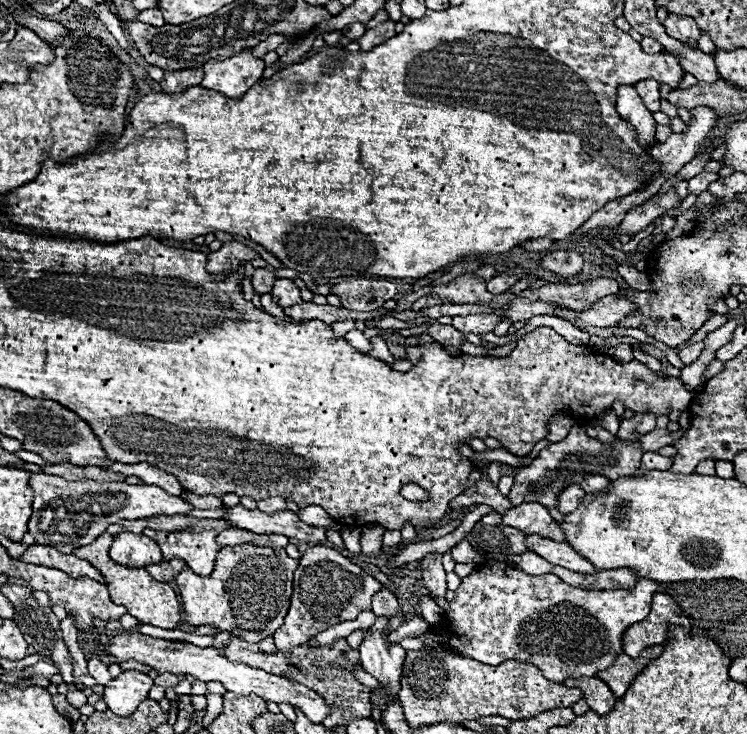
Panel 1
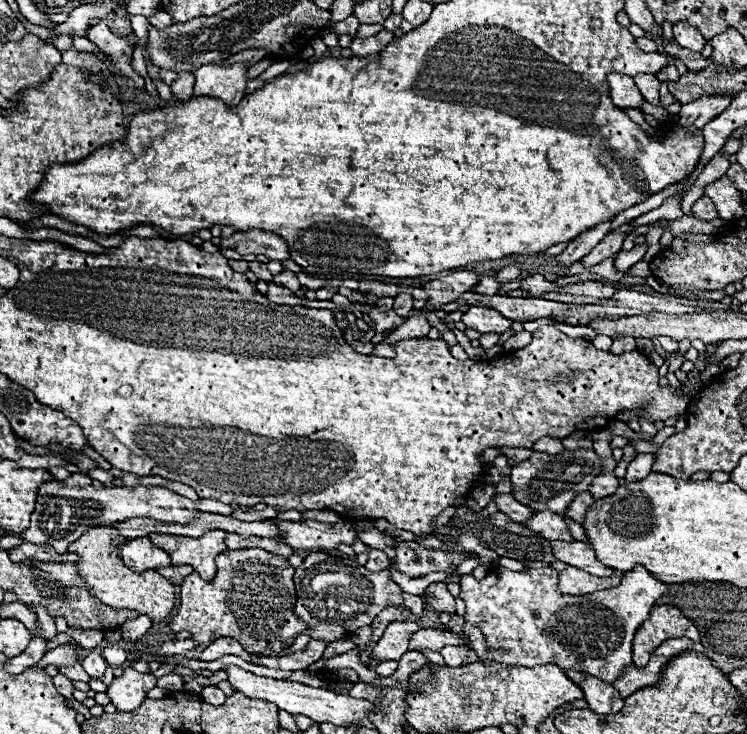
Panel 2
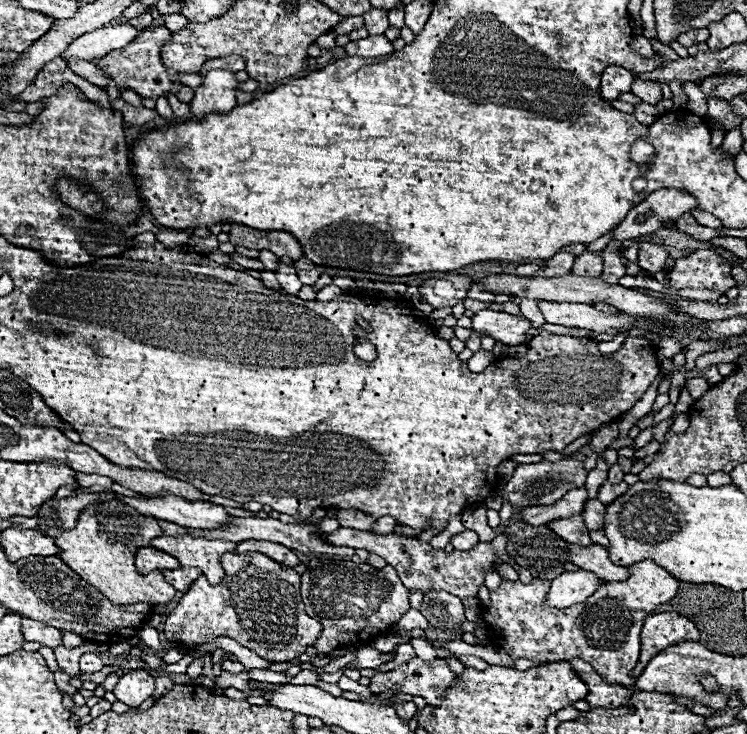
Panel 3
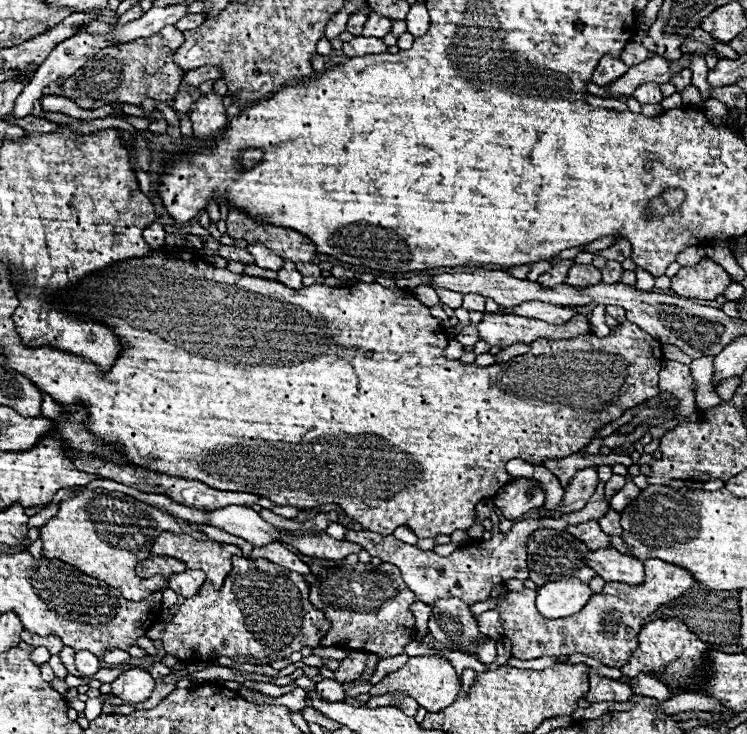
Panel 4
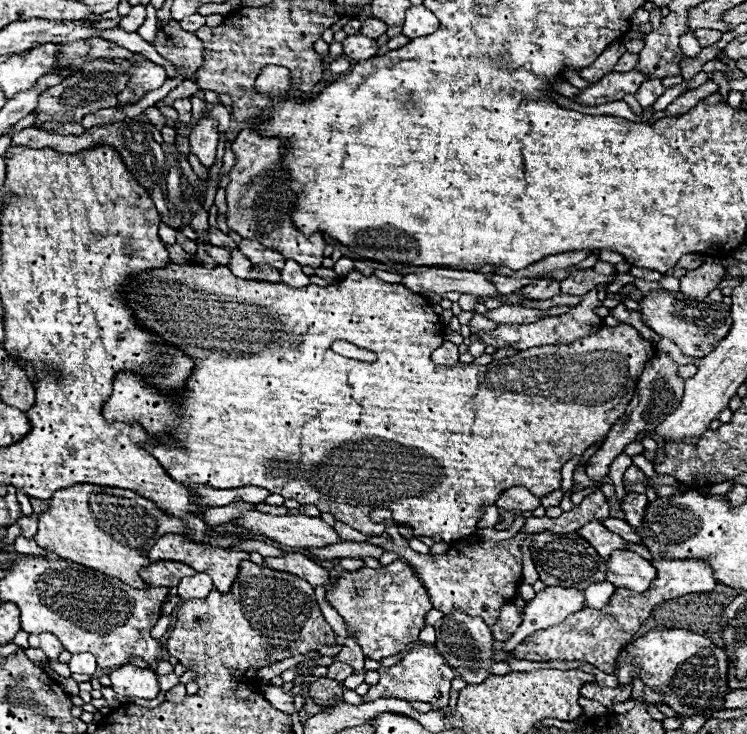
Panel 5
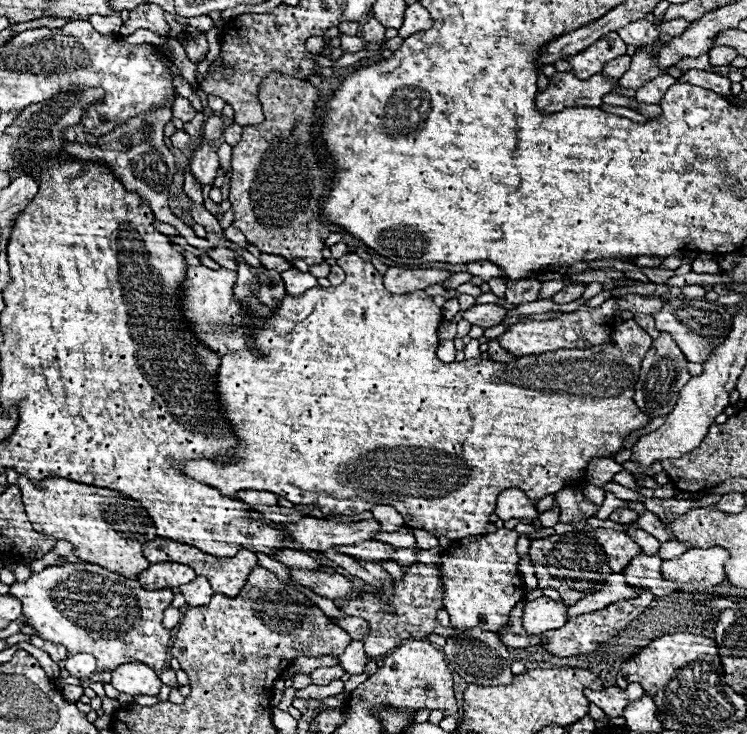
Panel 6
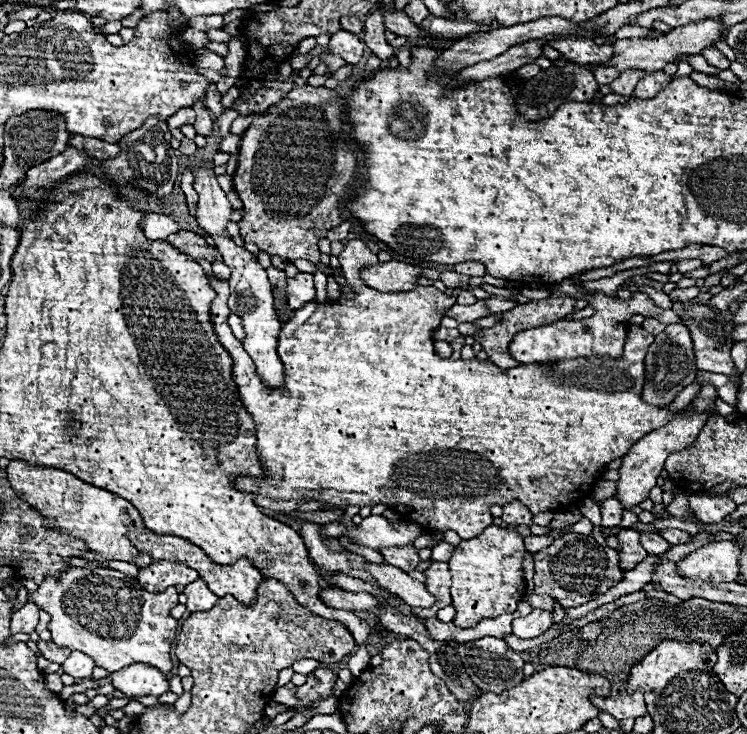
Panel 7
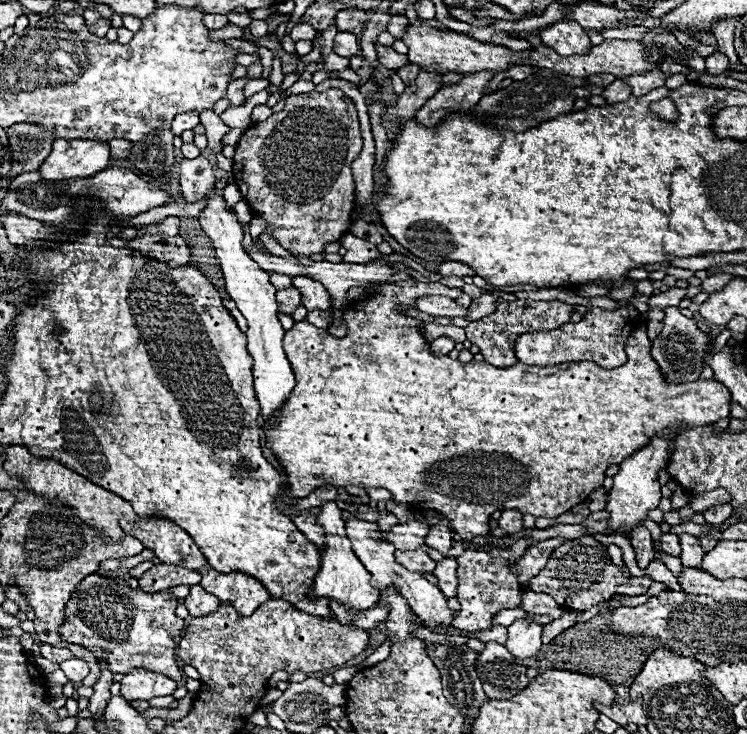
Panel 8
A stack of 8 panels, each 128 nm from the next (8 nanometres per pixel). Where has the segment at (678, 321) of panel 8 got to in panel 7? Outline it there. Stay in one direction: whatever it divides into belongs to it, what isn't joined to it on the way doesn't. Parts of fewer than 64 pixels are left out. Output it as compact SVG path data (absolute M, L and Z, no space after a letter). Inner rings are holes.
M638 286L638 289L642 293L646 293L655 303L664 309L672 308L672 301L669 299L663 291L657 291L655 288L650 286ZM668 324L664 332L656 336L656 340L650 344L646 358L644 358L644 370L646 370L646 382L642 390L642 400L652 406L666 406L672 404L674 398L692 382L696 382L696 360L692 350L690 332L682 324Z

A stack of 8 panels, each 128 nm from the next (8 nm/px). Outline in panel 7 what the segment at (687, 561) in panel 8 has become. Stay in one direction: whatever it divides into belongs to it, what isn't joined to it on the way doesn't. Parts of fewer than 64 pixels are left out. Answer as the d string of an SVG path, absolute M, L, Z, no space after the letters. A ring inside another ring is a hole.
M662 528L662 530L658 530L658 534L660 534L668 544L672 544L672 546L676 546L676 544L684 544L684 542L690 538L688 532L684 532L684 530L676 530L676 528Z

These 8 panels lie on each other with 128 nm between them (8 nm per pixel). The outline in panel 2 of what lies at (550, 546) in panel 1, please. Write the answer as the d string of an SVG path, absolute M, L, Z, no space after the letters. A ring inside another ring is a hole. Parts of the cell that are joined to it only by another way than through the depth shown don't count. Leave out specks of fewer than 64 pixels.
M554 540L550 542L552 546L552 554L556 556L556 560L568 564L568 566L574 566L578 570L584 570L592 576L598 576L598 578L608 578L614 574L612 568L604 566L596 556L594 552L590 550L588 544L584 542L560 542L560 540Z

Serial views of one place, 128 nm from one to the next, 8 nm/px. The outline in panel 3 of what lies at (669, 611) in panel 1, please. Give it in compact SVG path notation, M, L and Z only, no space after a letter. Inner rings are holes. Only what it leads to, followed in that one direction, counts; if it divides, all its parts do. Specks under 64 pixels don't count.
M660 612L652 614L644 620L642 628L642 648L640 648L640 660L632 672L632 678L638 678L652 656L662 652L664 648L678 644L678 642L698 642L700 634L698 628L682 614L678 612Z

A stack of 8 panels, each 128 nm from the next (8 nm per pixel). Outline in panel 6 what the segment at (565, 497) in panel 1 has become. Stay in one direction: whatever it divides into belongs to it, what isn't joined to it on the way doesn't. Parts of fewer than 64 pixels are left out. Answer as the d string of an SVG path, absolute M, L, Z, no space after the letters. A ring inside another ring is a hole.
M628 528L628 530L624 530L640 548L642 548L642 552L644 554L648 554L648 556L654 556L656 552L658 552L658 546L660 546L660 542L654 538L654 536L650 536L648 532L642 532L640 528Z

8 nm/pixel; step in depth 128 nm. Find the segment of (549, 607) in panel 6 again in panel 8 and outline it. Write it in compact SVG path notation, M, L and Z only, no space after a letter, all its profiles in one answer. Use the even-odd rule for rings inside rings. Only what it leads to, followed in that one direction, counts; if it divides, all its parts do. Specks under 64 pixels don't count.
M518 618L512 626L508 626L508 642L506 648L520 660L526 660L534 656L542 642L542 624L530 620L530 618Z

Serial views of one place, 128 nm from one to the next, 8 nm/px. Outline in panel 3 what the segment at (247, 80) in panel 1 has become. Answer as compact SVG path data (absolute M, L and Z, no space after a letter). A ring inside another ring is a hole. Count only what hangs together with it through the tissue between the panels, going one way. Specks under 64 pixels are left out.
M210 70L202 76L202 84L196 88L190 102L194 116L202 118L210 112L230 112L236 106L238 80L230 70Z

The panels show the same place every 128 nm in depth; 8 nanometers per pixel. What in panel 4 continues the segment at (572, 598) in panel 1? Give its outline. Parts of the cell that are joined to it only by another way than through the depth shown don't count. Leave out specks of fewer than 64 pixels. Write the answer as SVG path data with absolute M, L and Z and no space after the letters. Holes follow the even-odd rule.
M650 558L644 564L646 580L642 584L606 584L602 592L588 600L588 606L582 608L582 612L562 620L546 620L544 616L538 616L536 590L524 588L520 592L506 592L496 610L502 618L504 636L510 638L514 646L514 658L534 660L542 656L584 654L602 662L604 666L622 668L622 664L630 660L628 656L632 656L632 652L638 648L642 620L696 584L696 580L680 566L662 562L658 558Z

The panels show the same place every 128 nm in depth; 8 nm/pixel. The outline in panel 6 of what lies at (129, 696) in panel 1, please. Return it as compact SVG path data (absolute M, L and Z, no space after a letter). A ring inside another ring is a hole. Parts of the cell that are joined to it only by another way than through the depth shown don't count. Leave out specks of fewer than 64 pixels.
M122 664L116 670L112 670L112 682L116 690L130 694L130 696L158 696L162 682L158 674L148 668L146 664Z

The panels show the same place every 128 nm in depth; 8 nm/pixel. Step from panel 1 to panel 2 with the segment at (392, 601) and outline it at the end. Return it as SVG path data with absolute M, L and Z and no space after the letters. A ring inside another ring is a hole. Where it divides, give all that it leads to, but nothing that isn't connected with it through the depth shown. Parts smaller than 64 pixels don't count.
M392 604L392 606L386 606L386 610L382 610L382 612L374 618L374 622L372 622L374 634L372 634L370 644L382 638L384 630L386 630L386 626L388 626L390 622L406 622L410 616L412 616L412 612L408 612L408 610L400 608L400 606L394 606L394 604Z

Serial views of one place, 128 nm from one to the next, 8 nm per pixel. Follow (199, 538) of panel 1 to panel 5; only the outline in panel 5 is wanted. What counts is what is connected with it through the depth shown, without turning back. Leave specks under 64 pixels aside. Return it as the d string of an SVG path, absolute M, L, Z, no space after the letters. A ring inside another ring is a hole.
M166 534L162 536L150 550L148 554L150 562L158 562L158 560L174 560L174 562L182 562L192 566L196 572L206 572L212 576L214 586L226 594L238 574L238 566L242 560L248 560L250 554L248 552L240 552L240 550L226 550L226 548L206 548L206 544L194 544L190 540L186 540L186 536L182 534Z

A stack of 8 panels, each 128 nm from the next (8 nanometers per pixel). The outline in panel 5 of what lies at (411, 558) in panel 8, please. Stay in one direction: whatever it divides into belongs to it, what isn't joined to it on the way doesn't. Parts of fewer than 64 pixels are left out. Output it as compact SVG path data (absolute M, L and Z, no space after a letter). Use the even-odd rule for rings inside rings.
M338 542L338 544L330 544L326 548L308 548L310 554L318 556L320 560L336 560L336 558L364 558L364 556L372 556L372 558L380 558L382 556L382 548L370 546L370 544L362 544L362 542Z

